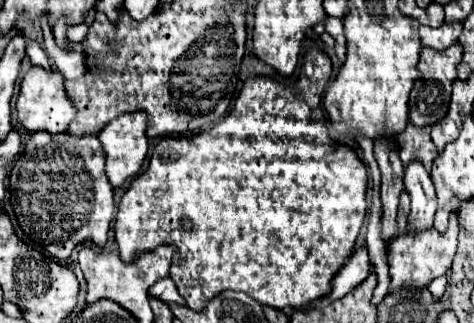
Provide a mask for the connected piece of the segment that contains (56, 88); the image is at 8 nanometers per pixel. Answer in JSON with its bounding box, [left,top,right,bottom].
[17,66,73,134]

